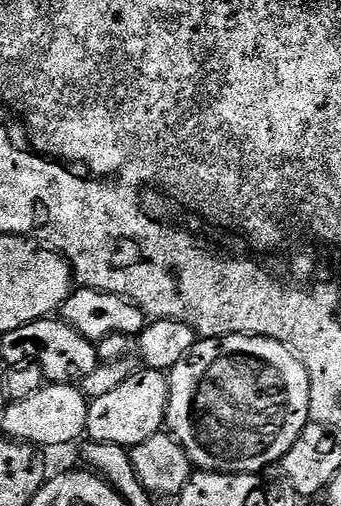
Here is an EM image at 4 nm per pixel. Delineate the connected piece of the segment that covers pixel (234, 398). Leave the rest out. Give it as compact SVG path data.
M226 335L223 339L201 338L174 365L168 375L168 417L167 430L181 443L190 457L193 468L202 471L219 471L222 475L254 475L263 472L263 467L271 463L279 464L284 454L298 441L302 429L310 421L310 377L302 365L302 361L291 347L279 343L277 339L268 339L264 335Z

